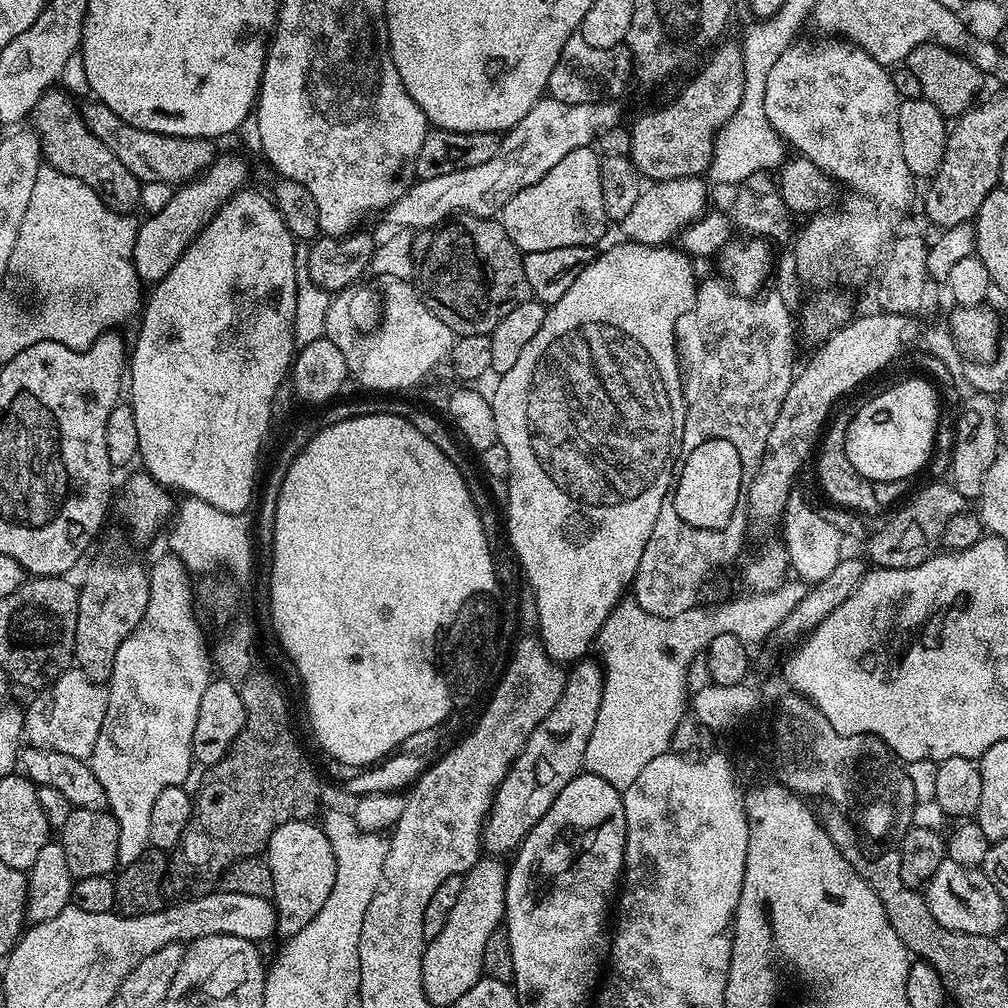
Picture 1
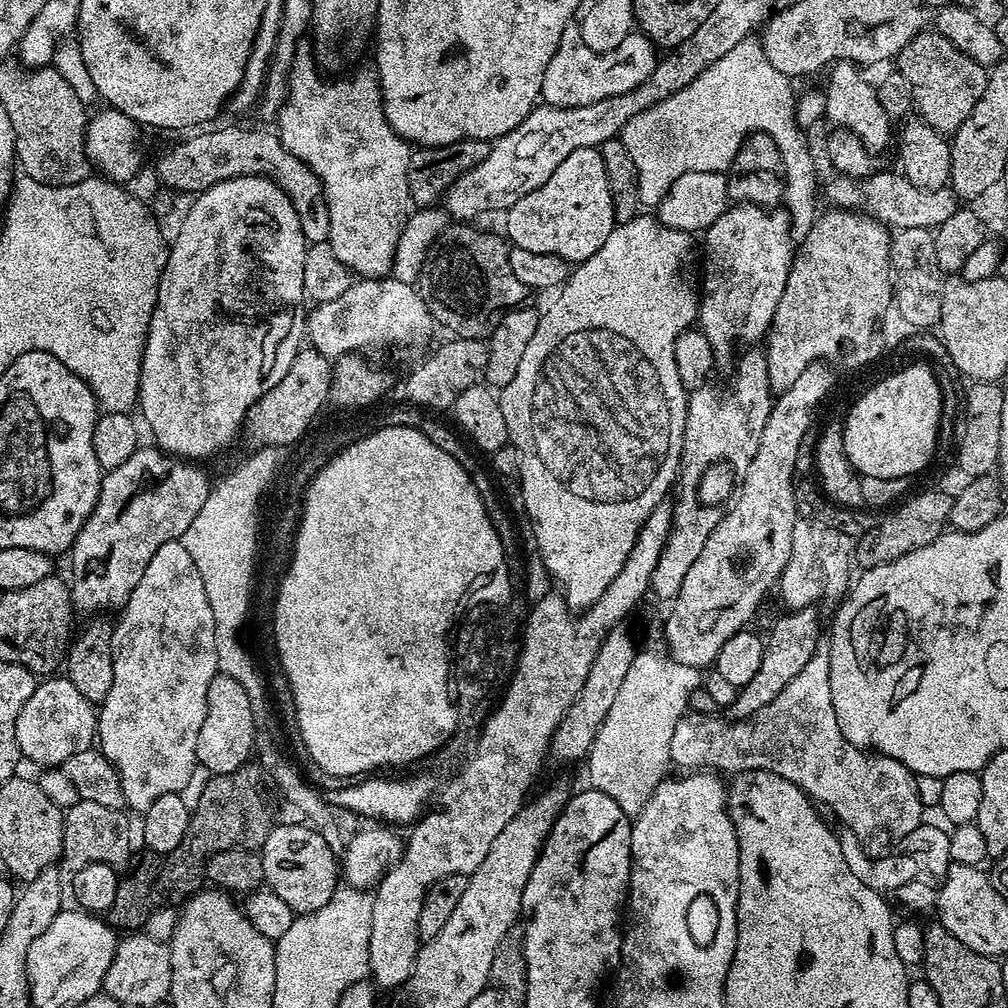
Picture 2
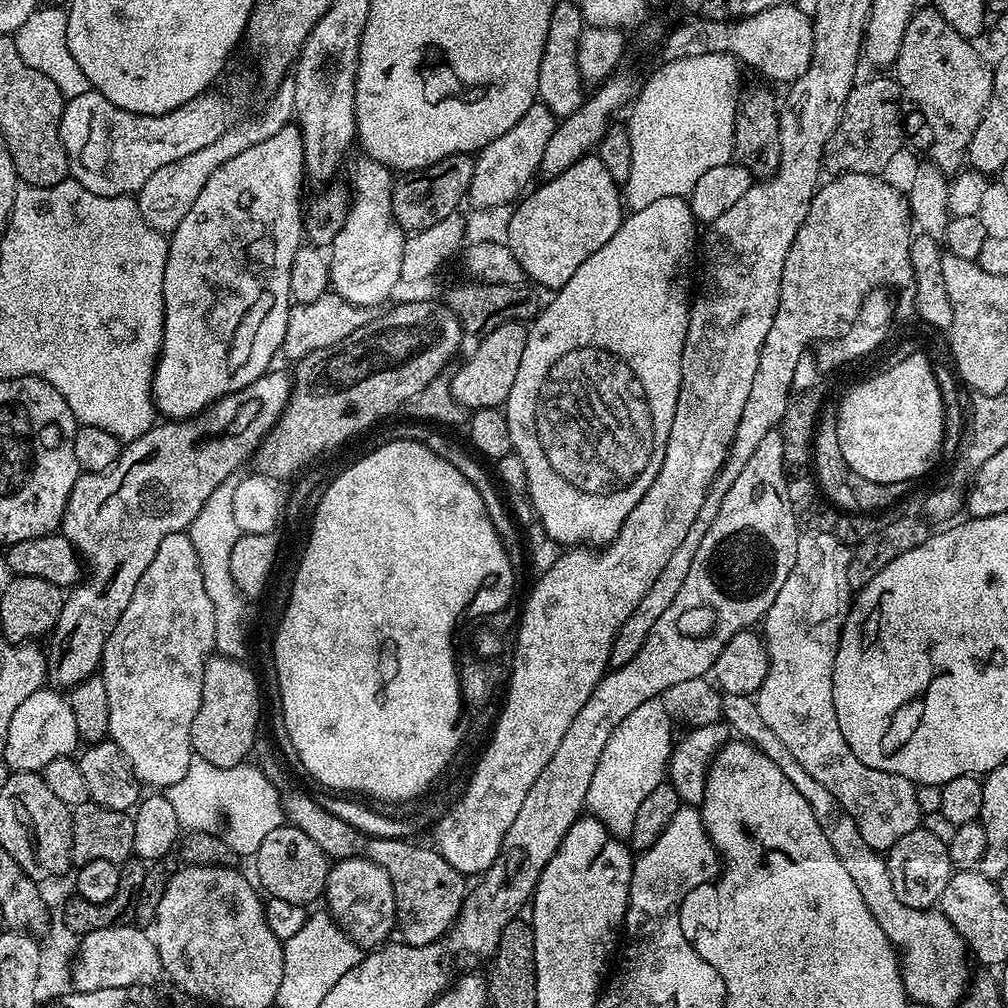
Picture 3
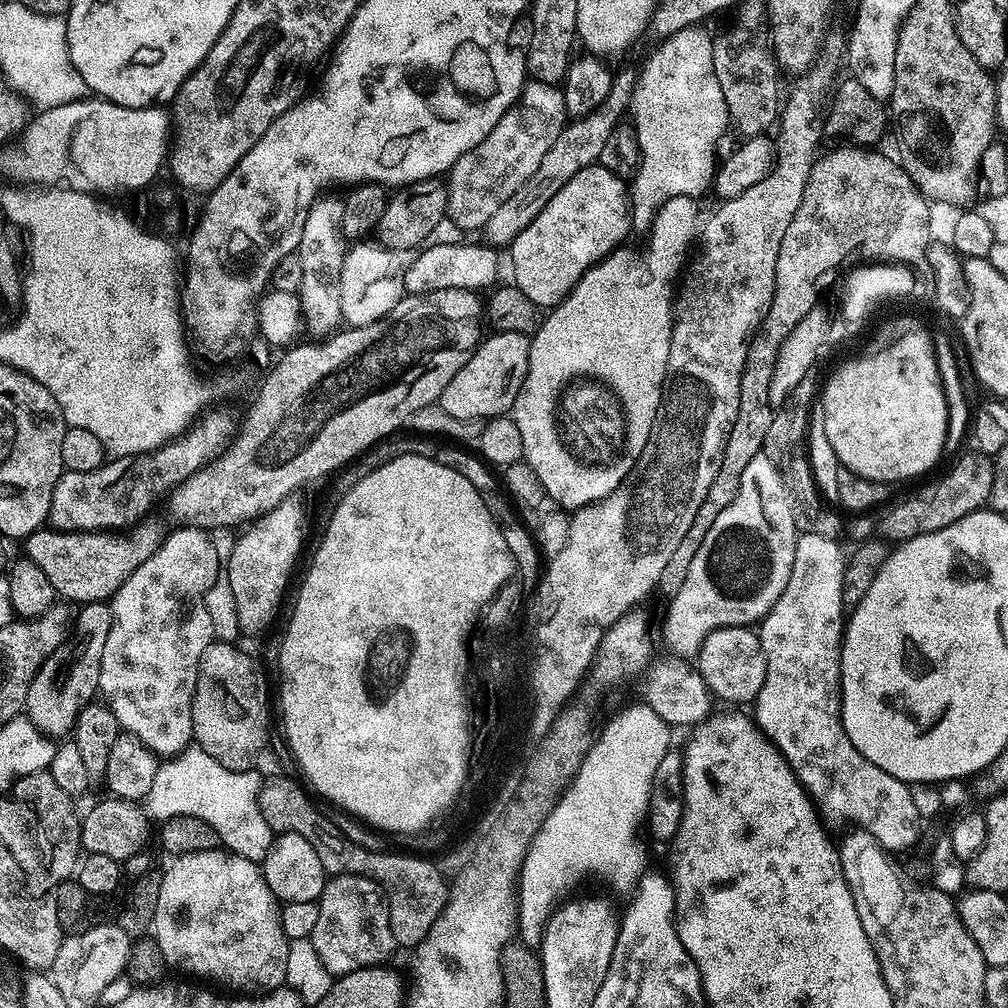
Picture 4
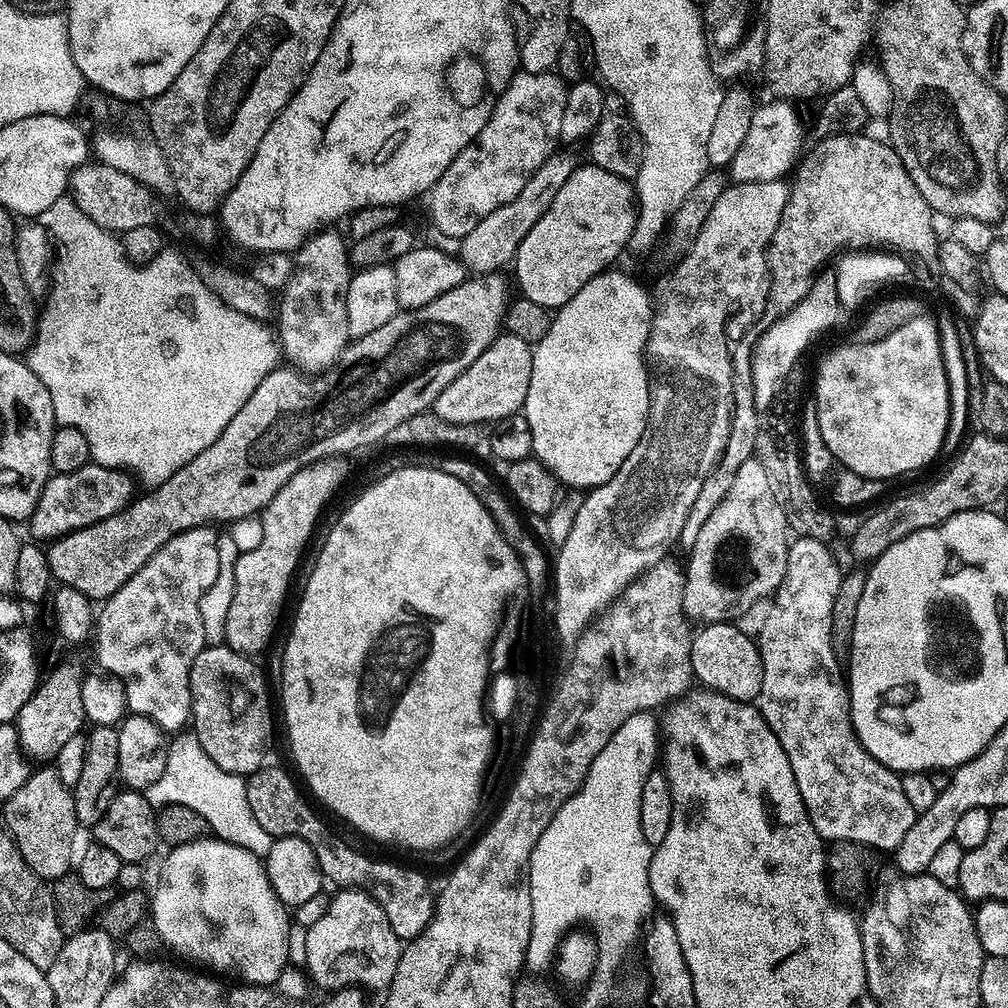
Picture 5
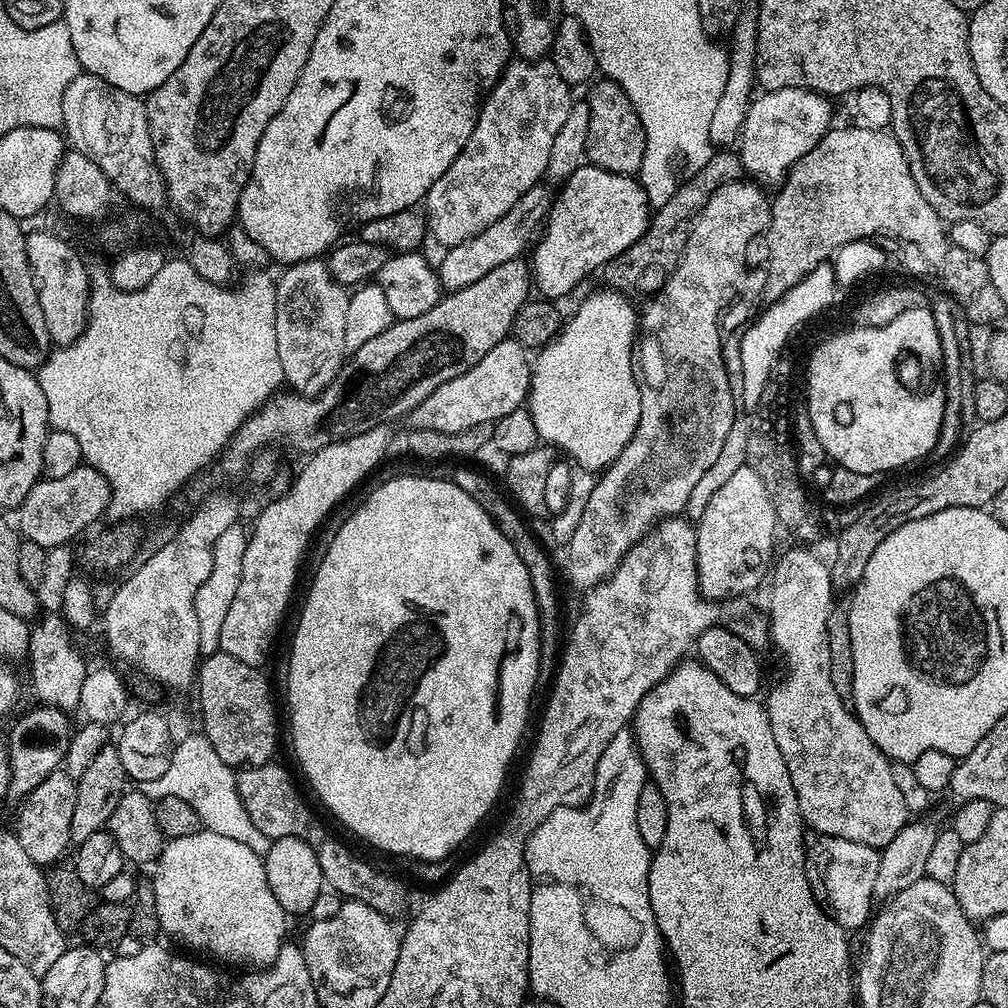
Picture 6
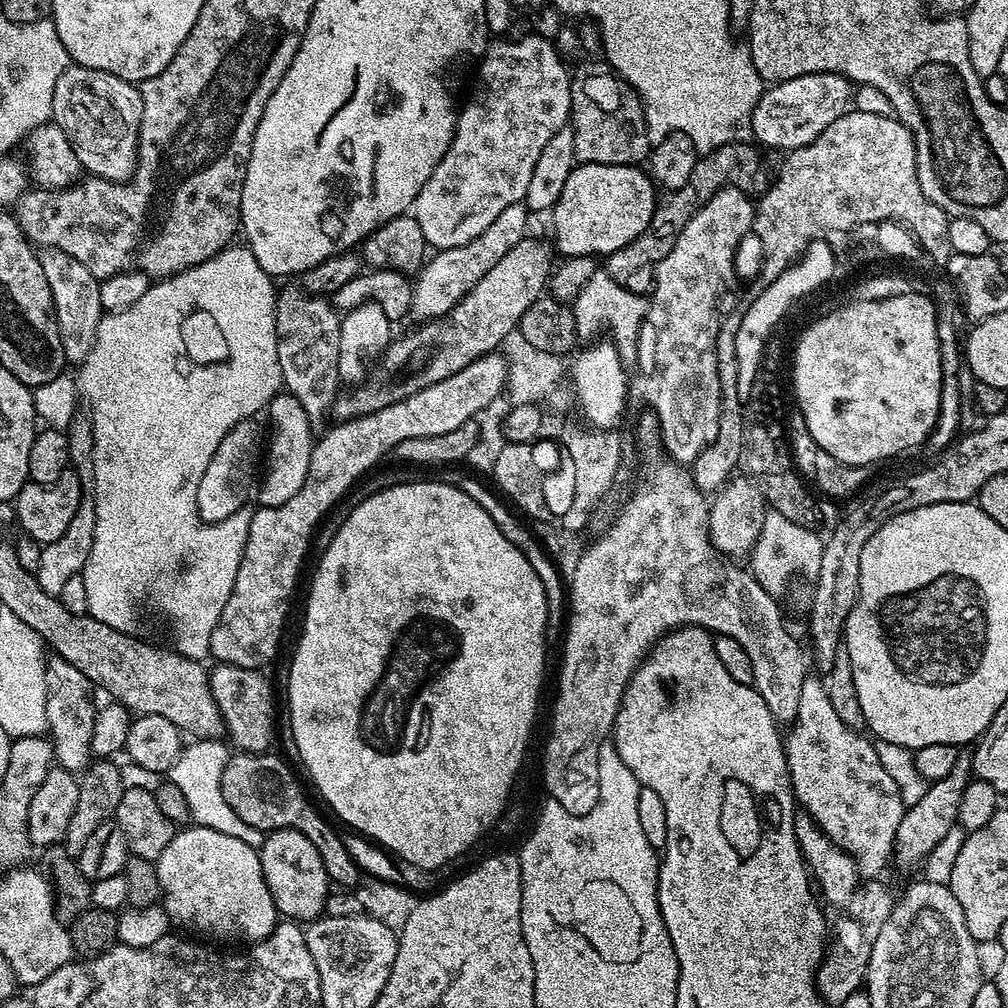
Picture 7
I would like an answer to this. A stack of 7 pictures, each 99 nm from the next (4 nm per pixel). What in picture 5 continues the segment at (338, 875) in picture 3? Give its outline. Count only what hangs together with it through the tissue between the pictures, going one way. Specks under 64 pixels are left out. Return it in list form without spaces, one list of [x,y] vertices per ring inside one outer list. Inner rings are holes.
[[[346,888],[335,893],[328,901],[326,914],[314,922],[306,930],[306,967],[311,983],[324,990],[365,986],[370,988],[387,989],[394,978],[394,970],[398,970],[398,958],[402,951],[402,941],[390,930],[390,922],[386,922],[386,914],[380,903],[367,892],[359,888]]]

